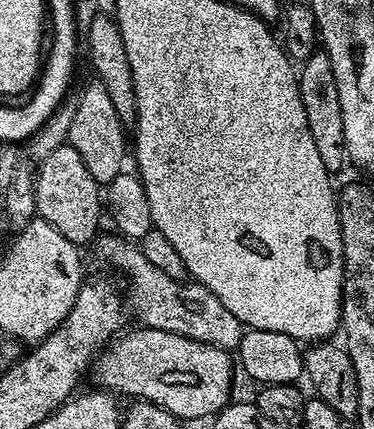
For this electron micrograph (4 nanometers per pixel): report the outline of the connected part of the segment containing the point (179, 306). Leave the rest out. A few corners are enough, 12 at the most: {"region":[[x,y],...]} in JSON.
{"region":[[112,234],[99,255],[131,282],[142,326],[238,348],[245,328],[209,289],[165,277]]}

